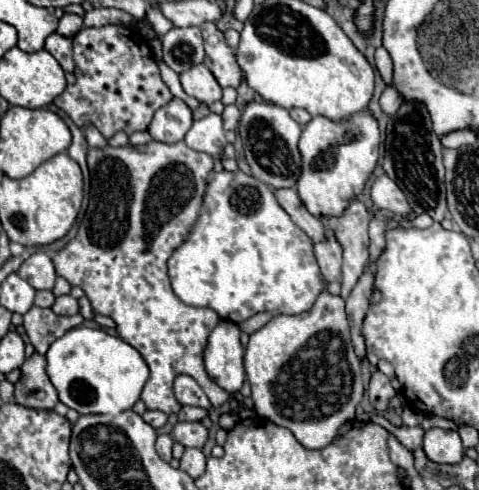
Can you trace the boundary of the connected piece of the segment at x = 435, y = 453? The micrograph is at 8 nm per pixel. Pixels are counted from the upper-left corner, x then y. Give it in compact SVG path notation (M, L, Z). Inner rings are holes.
M429 429L423 437L423 451L433 463L459 463L463 459L463 445L457 431Z

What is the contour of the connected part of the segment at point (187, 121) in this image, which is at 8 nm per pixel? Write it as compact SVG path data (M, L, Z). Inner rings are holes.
M173 97L165 107L161 107L151 125L149 133L155 141L161 143L179 143L193 123L193 111L177 97Z

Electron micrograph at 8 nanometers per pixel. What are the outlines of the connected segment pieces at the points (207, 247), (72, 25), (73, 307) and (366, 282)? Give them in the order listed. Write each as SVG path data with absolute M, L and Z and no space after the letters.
M221 171L221 173L213 173L211 179L209 179L209 185L207 185L207 193L205 193L205 199L203 199L203 209L201 209L201 215L189 235L189 239L171 255L169 259L169 279L171 279L171 287L175 291L175 295L187 303L187 305L193 305L193 307L209 307L213 309L221 319L227 319L227 321L233 321L233 323L243 323L245 319L253 317L255 313L261 313L261 311L271 311L271 313L283 313L283 315L297 315L297 313L303 313L303 311L309 311L317 299L317 295L325 289L325 283L321 281L321 273L319 273L319 267L317 267L317 261L315 261L315 255L313 255L313 241L307 237L305 231L301 231L293 221L291 217L283 211L283 207L277 203L275 195L273 195L273 189L265 183L261 183L259 179L255 179L253 175L245 175L243 171L235 171L235 173L229 173L229 171Z
M63 15L63 19L59 21L59 27L57 27L57 33L63 35L63 37L73 37L81 31L83 27L83 19L79 15Z
M61 295L61 297L57 297L51 309L53 309L57 315L77 315L77 313L79 313L77 299L73 299L71 295Z
M367 269L347 299L347 315L351 323L351 343L359 359L365 359L365 339L363 339L361 327L363 327L363 319L369 309L371 289L373 289L373 277L371 277L371 271Z

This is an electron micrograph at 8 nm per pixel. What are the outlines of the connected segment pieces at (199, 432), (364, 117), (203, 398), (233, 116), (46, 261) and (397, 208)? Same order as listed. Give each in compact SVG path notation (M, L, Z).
M179 421L171 431L171 439L185 445L185 447L201 449L207 441L207 429L201 423L183 423L183 421Z
M369 109L341 121L331 121L323 115L313 117L311 123L303 127L299 139L301 175L297 179L297 193L303 207L317 219L343 215L343 207L361 195L375 169L379 159L379 143L379 123Z
M177 375L175 383L173 383L173 391L181 405L195 405L195 407L203 407L203 409L211 407L209 399L207 399L207 395L203 395L203 389L199 387L199 383L195 383L195 379L191 379L189 375Z
M227 105L221 113L223 117L223 127L225 131L235 131L237 129L237 123L239 123L239 117L241 117L241 111L235 107L235 105Z
M43 251L33 253L29 259L25 259L17 273L21 279L31 283L33 289L53 289L57 277L51 259Z
M381 175L373 187L371 187L371 199L377 205L377 209L391 211L397 217L411 215L411 207L407 203L407 197L399 189L395 181L391 181L387 175Z

